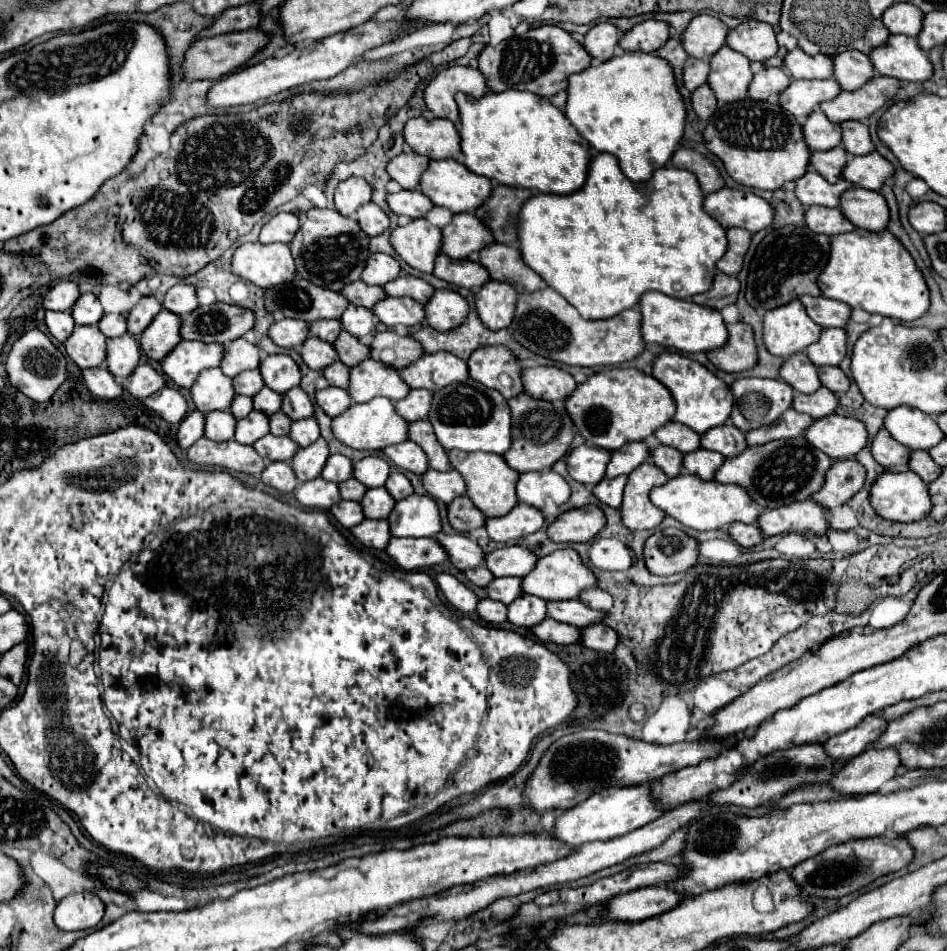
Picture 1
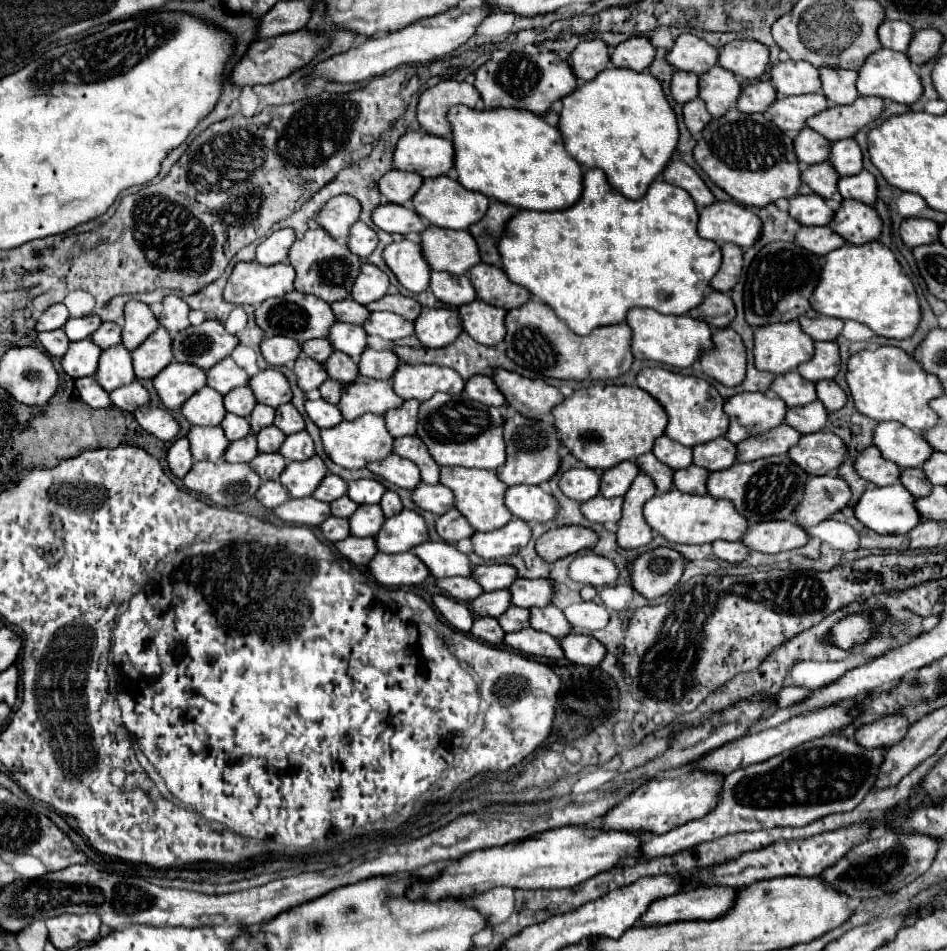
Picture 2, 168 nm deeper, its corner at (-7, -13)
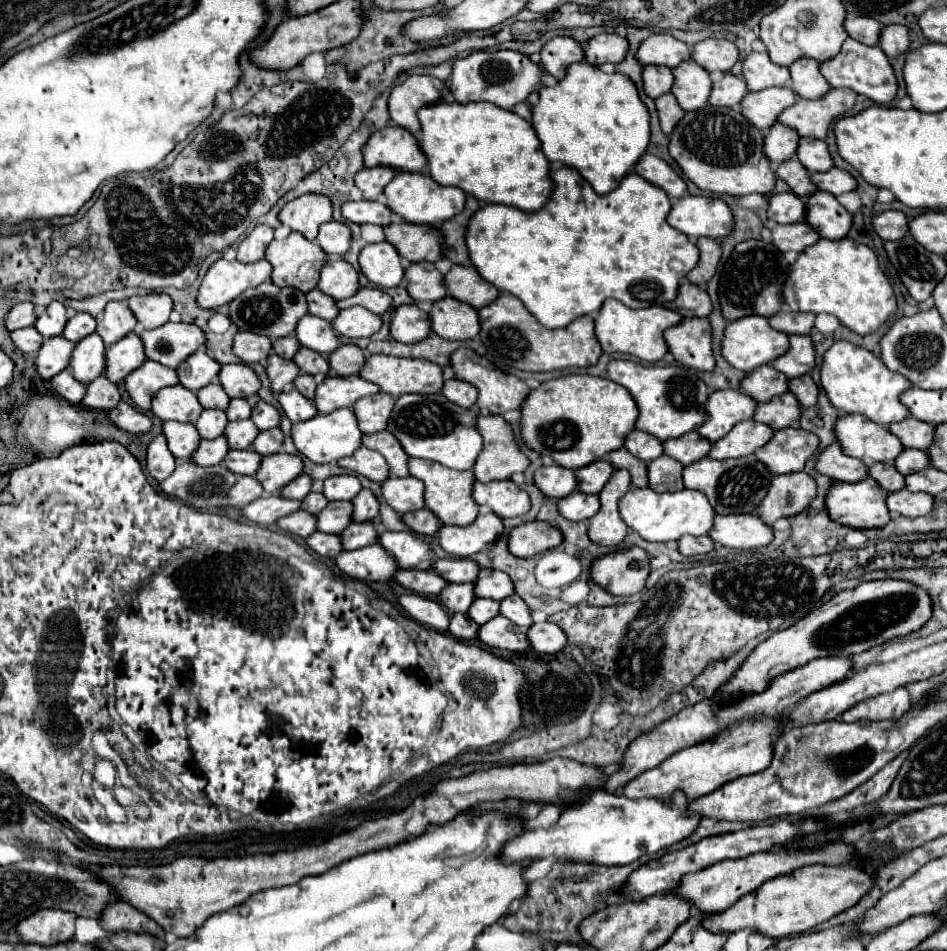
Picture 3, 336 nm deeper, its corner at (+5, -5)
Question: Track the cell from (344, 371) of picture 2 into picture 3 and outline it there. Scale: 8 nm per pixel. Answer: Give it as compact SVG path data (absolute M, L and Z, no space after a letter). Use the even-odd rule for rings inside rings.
M300 348L298 354L294 354L294 364L306 372L306 374L328 374L330 366L326 362L326 356L314 352L314 350L308 350L308 348Z

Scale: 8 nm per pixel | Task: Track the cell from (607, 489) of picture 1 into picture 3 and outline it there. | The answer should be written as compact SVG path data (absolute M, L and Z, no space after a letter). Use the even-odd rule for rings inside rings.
M572 492L570 496L558 500L558 512L562 514L562 518L572 522L592 518L598 512L598 508L600 508L598 496L586 496L582 492Z

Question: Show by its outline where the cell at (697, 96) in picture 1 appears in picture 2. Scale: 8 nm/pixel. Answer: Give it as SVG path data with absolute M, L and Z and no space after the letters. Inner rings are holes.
M702 98L690 100L684 106L684 122L688 126L688 130L694 134L694 138L698 138L702 134L702 130L708 126L710 122L710 114L706 110L706 102L702 102Z

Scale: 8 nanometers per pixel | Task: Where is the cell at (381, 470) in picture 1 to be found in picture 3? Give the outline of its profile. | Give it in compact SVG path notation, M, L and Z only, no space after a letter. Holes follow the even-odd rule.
M342 474L342 476L332 476L324 480L324 494L330 502L334 500L352 500L358 492L362 490L360 482L352 474Z

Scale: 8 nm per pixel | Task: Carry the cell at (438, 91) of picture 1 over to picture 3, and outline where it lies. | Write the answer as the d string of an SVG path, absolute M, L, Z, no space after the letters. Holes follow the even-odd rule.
M410 76L404 84L392 88L388 98L390 124L408 130L410 134L418 134L418 108L434 104L442 100L448 90L444 82L432 76Z

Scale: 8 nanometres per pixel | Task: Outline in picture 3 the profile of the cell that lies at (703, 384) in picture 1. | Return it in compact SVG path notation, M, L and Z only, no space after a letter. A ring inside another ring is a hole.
M614 360L608 364L608 378L624 386L638 406L638 418L634 428L656 436L658 440L678 438L706 420L704 404L708 400L706 384L694 370L684 366L642 366L630 360Z

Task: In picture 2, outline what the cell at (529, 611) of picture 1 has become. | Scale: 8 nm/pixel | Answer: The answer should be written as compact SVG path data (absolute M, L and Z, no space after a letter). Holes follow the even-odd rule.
M510 606L510 610L506 610L506 614L498 618L498 622L506 632L518 632L530 624L530 610Z

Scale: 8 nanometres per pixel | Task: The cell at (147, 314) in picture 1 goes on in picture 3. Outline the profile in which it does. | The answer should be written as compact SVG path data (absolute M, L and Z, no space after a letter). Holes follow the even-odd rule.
M124 300L118 302L108 302L104 308L102 318L98 320L96 332L100 334L100 338L104 340L106 346L118 342L120 338L124 338L128 332L132 332L136 326L136 318L130 312L130 308L126 306Z

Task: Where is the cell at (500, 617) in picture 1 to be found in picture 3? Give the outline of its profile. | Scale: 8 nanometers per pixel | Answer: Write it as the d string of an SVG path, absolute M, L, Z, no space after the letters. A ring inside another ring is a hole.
M452 614L448 632L458 640L474 640L478 634L478 624L472 622L466 614Z

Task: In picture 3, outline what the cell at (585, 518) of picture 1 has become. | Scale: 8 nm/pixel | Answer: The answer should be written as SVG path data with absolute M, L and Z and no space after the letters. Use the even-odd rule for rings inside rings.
M524 522L510 530L508 550L518 558L530 558L544 550L556 548L562 542L562 532L548 522Z

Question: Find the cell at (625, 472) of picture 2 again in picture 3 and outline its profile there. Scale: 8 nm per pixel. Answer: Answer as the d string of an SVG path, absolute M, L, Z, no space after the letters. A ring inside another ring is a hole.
M598 460L598 462L592 462L590 466L584 466L580 470L574 472L576 476L576 490L582 492L582 494L598 494L604 484L608 482L608 478L612 476L614 468L608 460Z

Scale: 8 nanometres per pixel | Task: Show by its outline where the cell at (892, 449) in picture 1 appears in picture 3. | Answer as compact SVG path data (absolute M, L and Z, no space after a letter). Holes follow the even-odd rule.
M832 442L816 460L816 472L828 476L834 482L858 482L868 476L866 464L858 458L850 458L840 450L838 442Z

